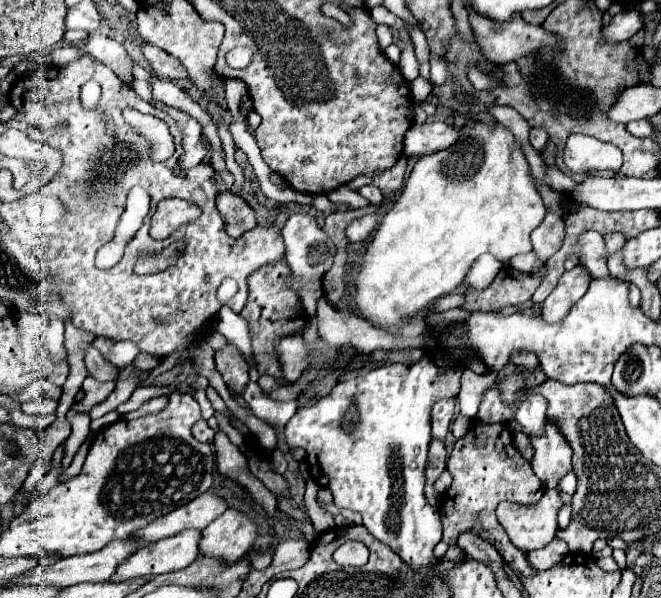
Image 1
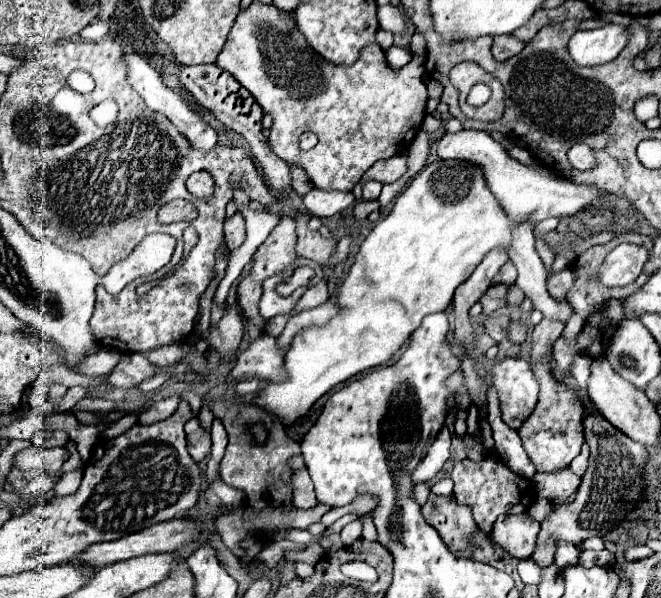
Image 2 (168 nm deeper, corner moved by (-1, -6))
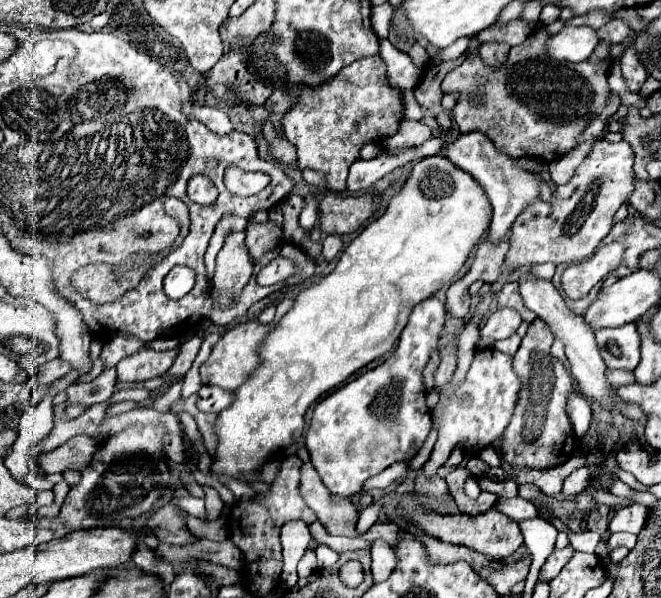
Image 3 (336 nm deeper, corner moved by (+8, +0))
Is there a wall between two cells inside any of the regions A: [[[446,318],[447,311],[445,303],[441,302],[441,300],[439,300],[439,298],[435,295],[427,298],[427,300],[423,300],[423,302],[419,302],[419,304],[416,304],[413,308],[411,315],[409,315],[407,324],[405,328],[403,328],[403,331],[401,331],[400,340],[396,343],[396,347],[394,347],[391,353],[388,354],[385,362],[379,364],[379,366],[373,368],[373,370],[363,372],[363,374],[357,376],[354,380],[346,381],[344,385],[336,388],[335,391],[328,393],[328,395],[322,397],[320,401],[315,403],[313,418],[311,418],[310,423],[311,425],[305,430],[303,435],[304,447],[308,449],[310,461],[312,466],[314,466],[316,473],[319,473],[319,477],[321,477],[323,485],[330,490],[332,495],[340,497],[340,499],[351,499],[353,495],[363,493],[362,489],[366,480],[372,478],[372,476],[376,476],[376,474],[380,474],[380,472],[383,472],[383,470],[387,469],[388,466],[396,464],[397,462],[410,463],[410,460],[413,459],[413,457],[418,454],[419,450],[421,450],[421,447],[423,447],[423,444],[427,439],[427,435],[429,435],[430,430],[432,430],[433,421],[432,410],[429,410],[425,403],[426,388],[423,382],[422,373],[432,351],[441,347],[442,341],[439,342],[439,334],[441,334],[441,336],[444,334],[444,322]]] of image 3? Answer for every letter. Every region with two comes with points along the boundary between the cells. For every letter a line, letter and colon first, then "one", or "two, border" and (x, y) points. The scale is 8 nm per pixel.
A: one

